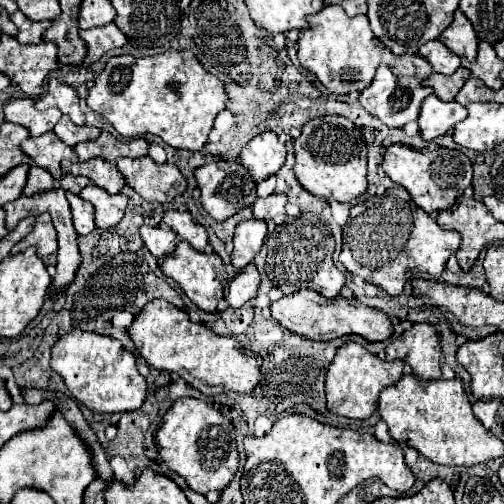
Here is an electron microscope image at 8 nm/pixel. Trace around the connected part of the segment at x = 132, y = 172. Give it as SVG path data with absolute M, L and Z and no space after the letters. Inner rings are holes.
M148 155L136 159L120 157L116 165L118 171L126 177L126 183L148 201L170 203L176 195L186 191L186 179L176 165L156 163Z

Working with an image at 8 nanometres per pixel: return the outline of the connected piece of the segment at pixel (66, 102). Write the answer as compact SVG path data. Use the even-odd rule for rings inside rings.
M50 79L48 91L36 99L36 109L44 111L48 107L58 107L76 125L84 125L84 113L80 111L80 97L76 89L60 79Z

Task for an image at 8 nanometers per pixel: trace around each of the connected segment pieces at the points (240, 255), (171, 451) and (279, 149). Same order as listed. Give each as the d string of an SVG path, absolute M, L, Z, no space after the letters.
M248 219L236 225L234 233L234 249L232 249L232 265L236 269L244 269L244 265L252 263L266 237L266 223L260 219Z
M182 397L182 399L174 401L174 405L164 415L162 427L156 433L156 445L158 445L158 453L160 453L162 461L172 471L182 475L196 493L202 493L202 495L208 491L222 491L238 469L238 451L236 451L232 423L214 405L208 405L194 397Z
M272 131L256 135L240 153L240 163L248 169L254 181L262 181L268 175L274 175L284 165L284 161L286 147Z

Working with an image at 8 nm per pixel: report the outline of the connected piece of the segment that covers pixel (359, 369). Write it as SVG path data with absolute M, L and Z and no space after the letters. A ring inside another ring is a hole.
M354 341L344 343L336 351L336 357L332 359L332 363L330 363L328 371L326 371L328 409L332 413L336 413L336 415L352 417L352 419L370 417L378 407L380 391L400 381L400 377L404 375L404 365L406 363L402 363L402 361L380 359L380 357L368 353L362 345L358 345Z

